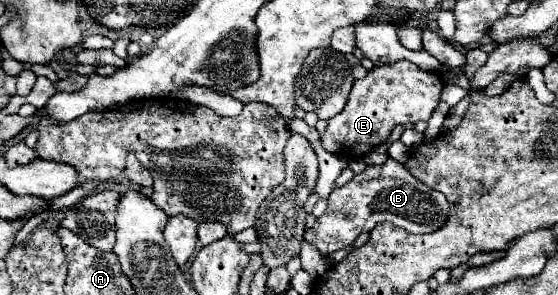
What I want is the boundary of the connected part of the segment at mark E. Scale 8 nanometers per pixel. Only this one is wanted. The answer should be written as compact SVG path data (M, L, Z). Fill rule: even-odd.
M397 61L393 65L373 67L363 79L353 83L345 109L329 119L329 125L321 137L325 151L353 159L371 153L383 145L395 125L413 125L417 121L429 121L431 113L441 101L445 83L439 73L423 71L411 61Z

